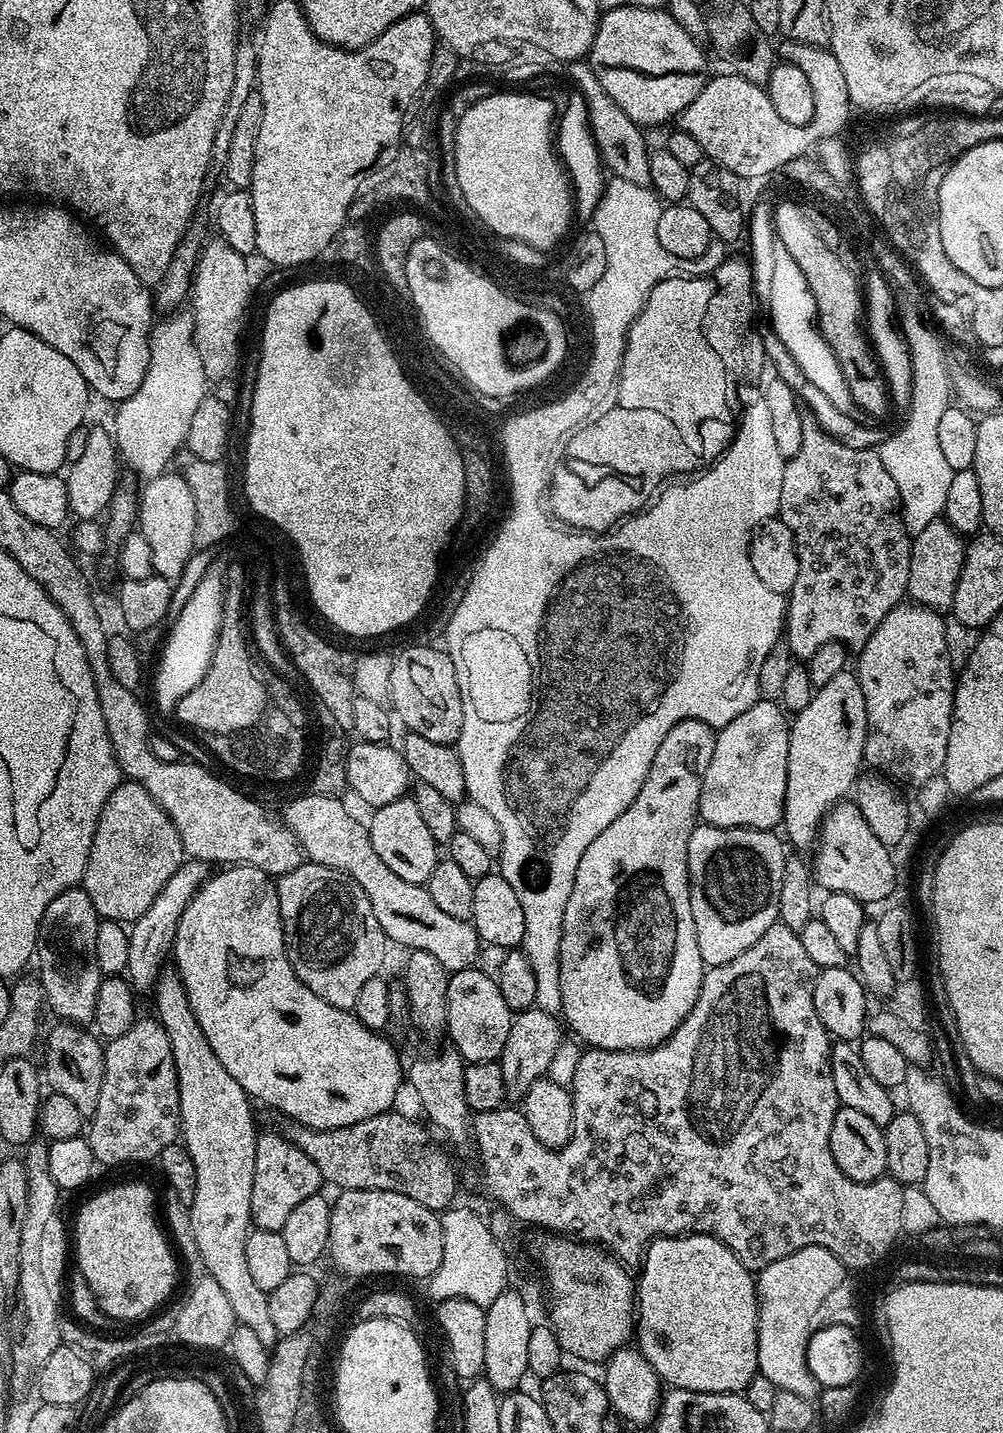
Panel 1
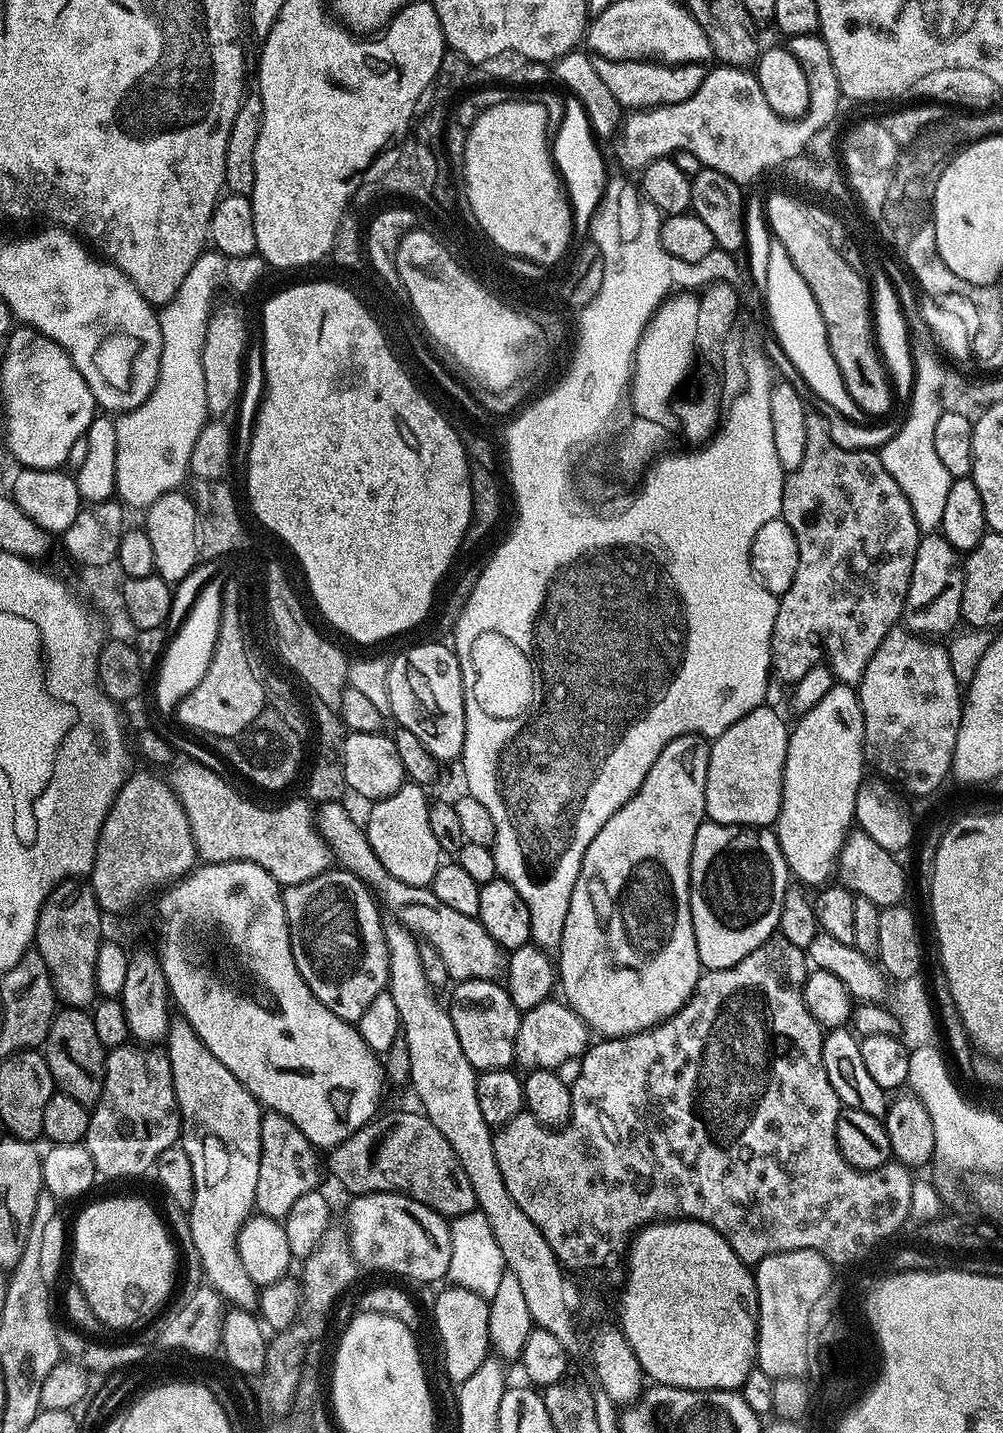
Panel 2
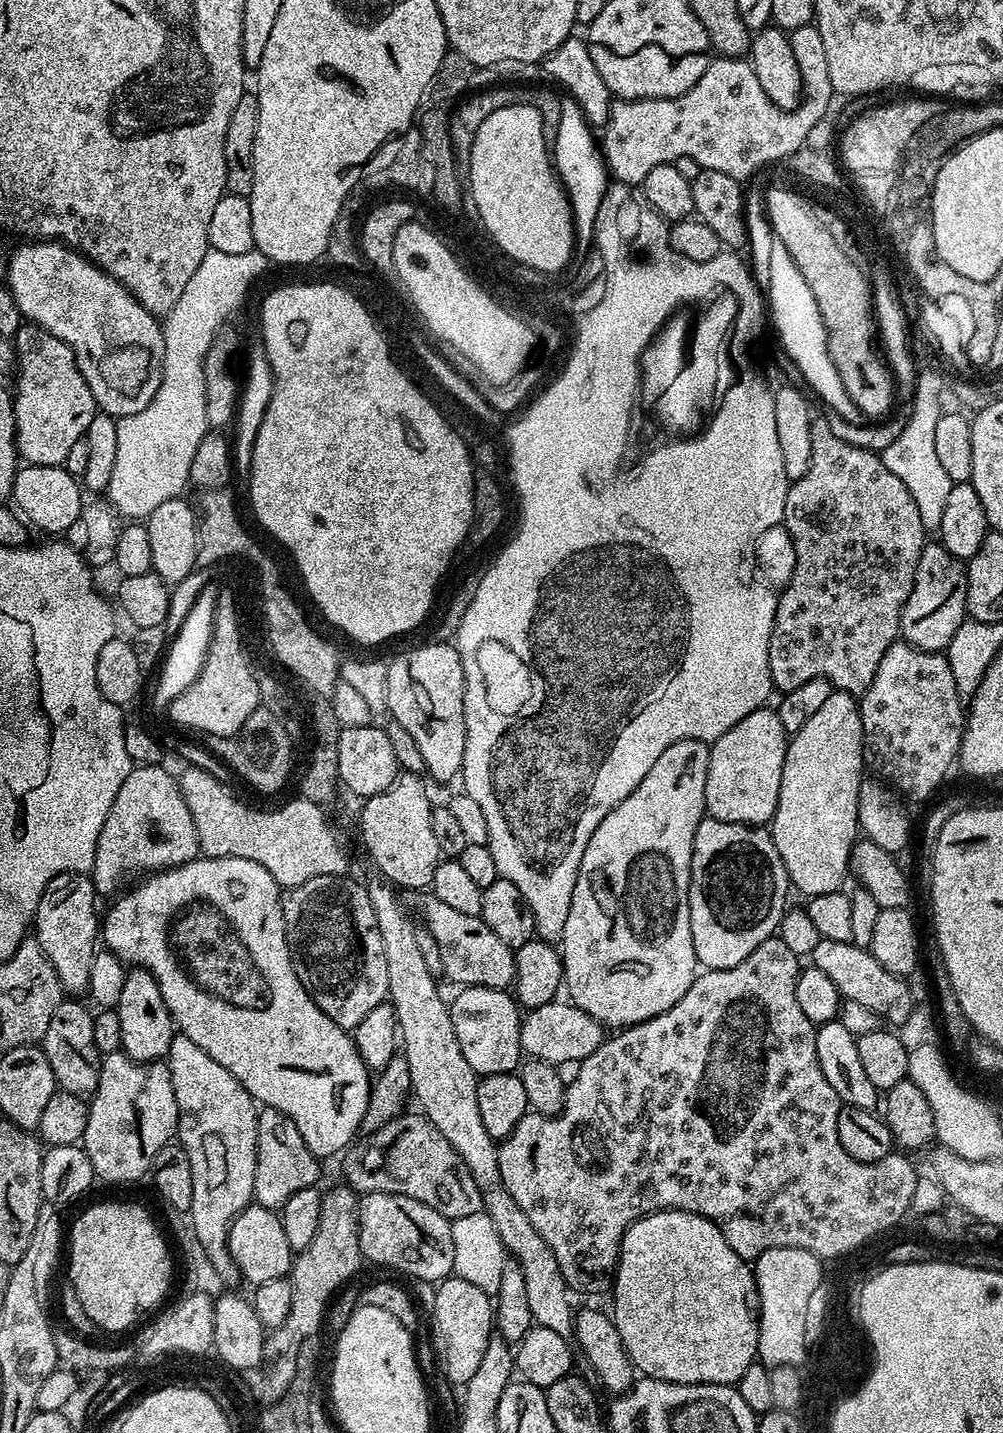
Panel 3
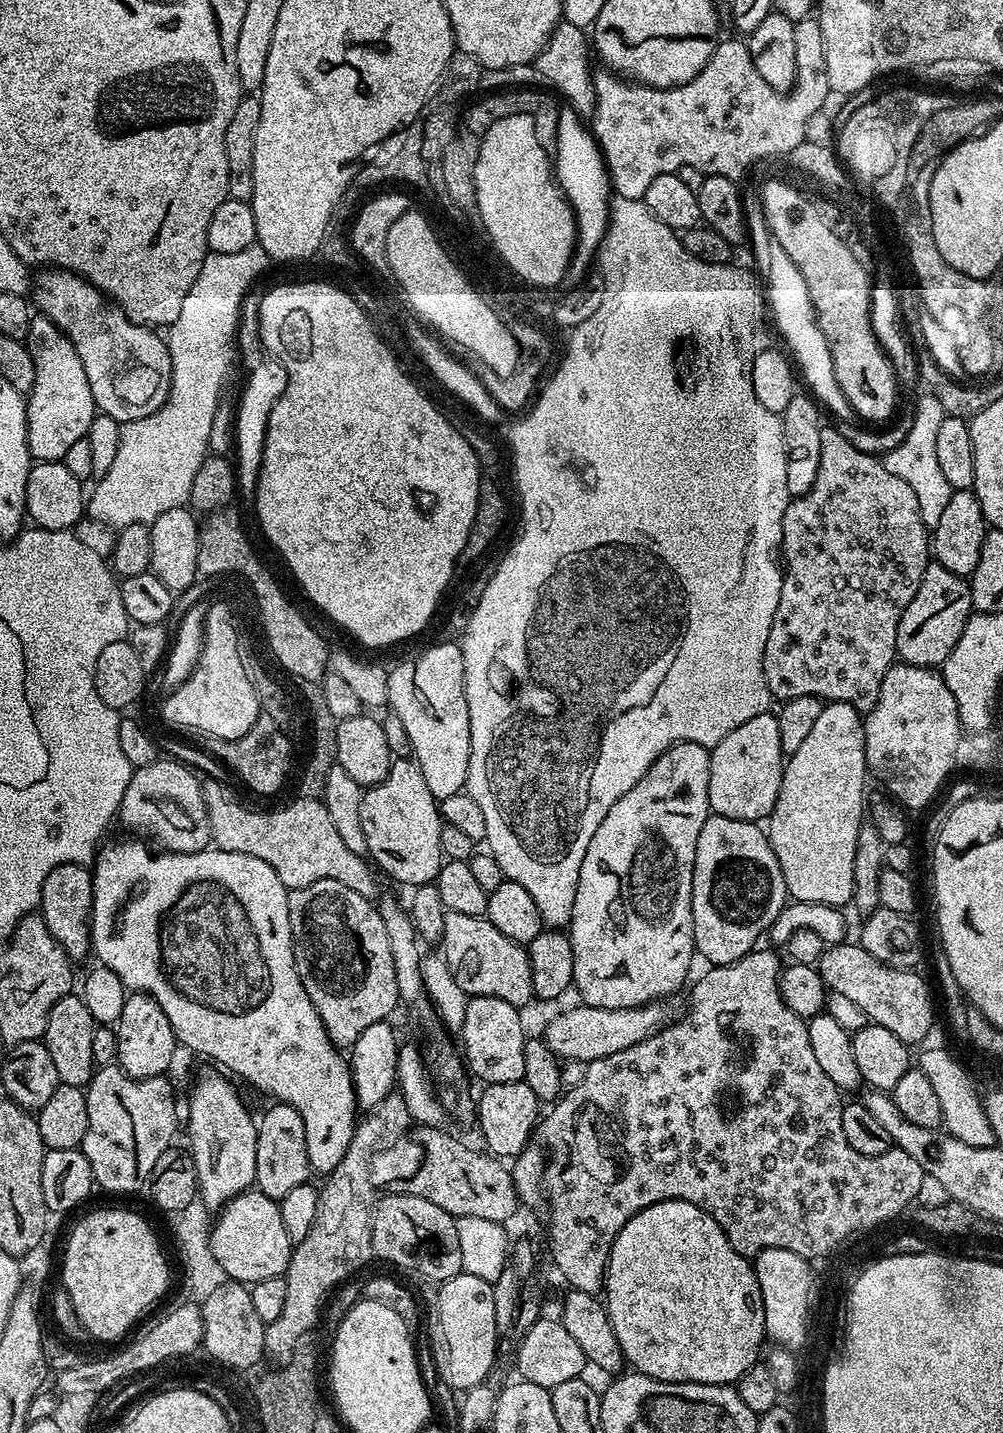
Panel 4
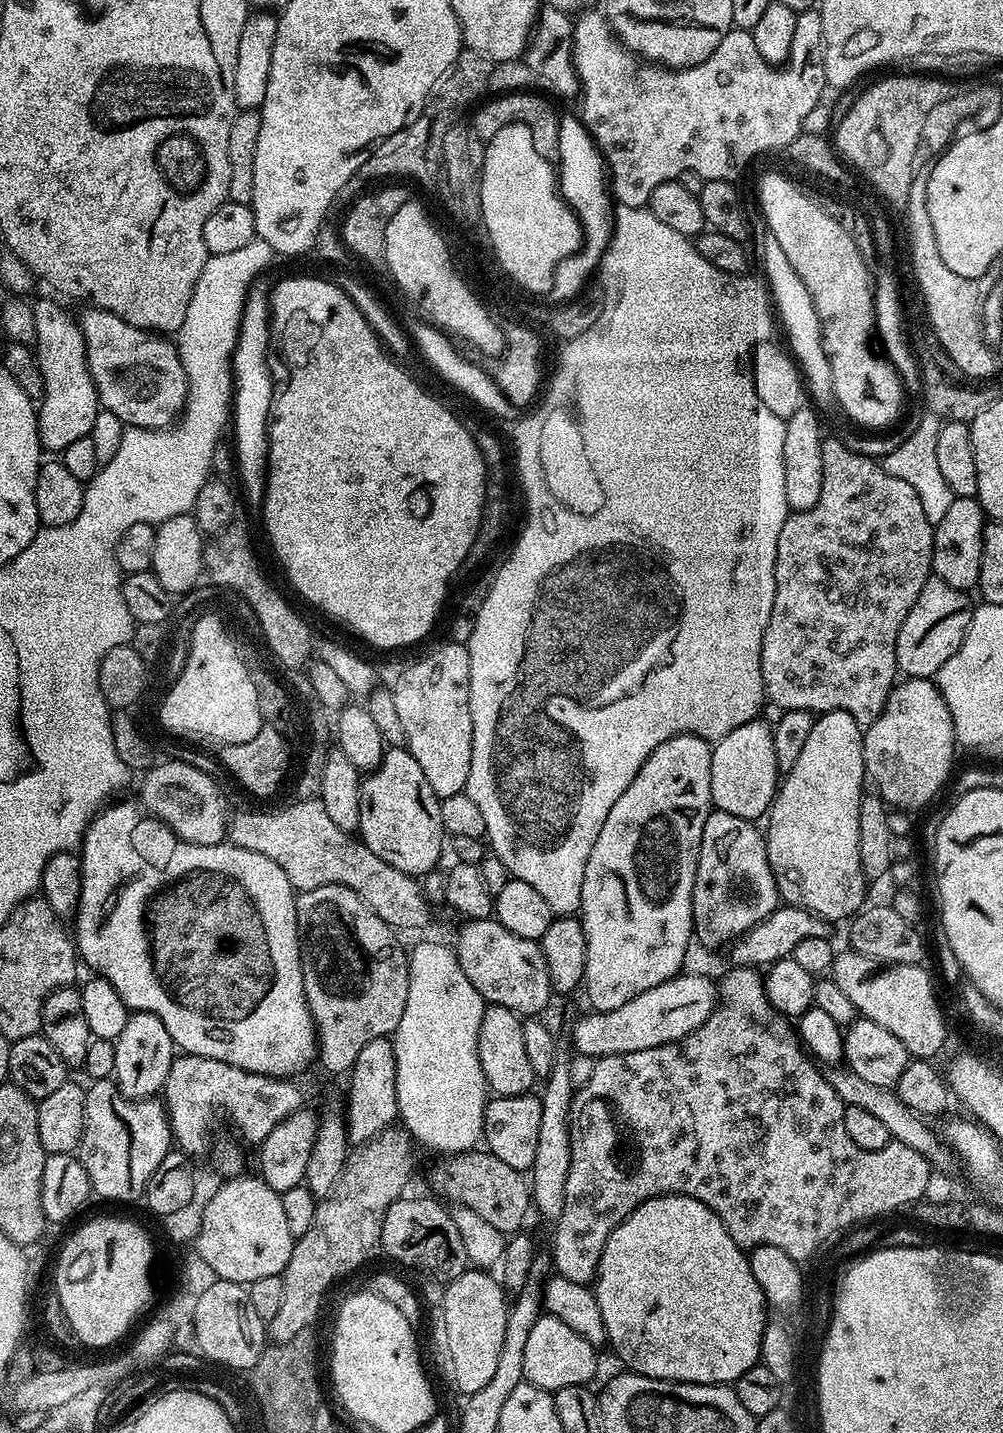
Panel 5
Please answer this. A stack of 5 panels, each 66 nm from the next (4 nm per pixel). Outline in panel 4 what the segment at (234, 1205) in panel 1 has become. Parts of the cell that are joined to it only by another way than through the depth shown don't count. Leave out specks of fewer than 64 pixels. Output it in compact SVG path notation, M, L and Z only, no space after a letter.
M212 1068L198 1073L192 1084L192 1093L188 1096L186 1144L198 1170L199 1203L205 1209L219 1210L240 1193L249 1191L256 1183L258 1124L254 1116L252 1120L243 1098L236 1093L235 1086L231 1084L233 1081L223 1071Z

